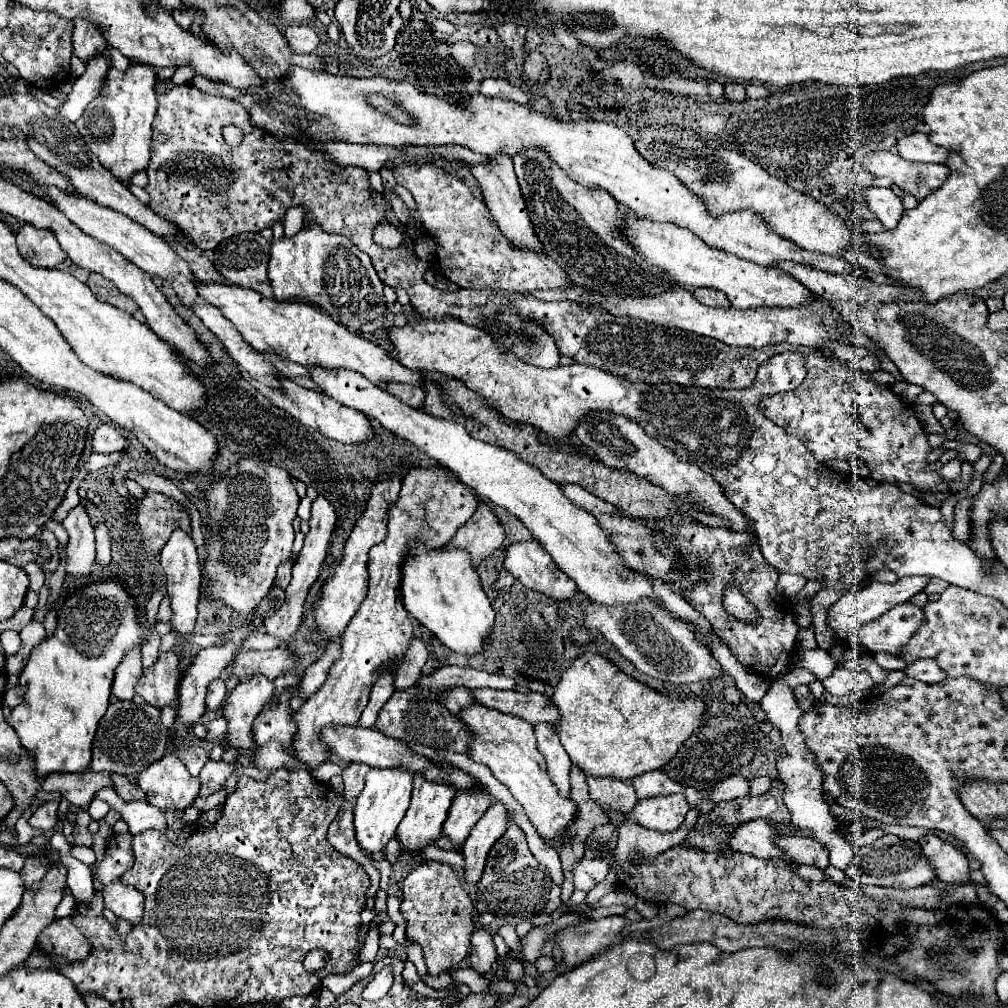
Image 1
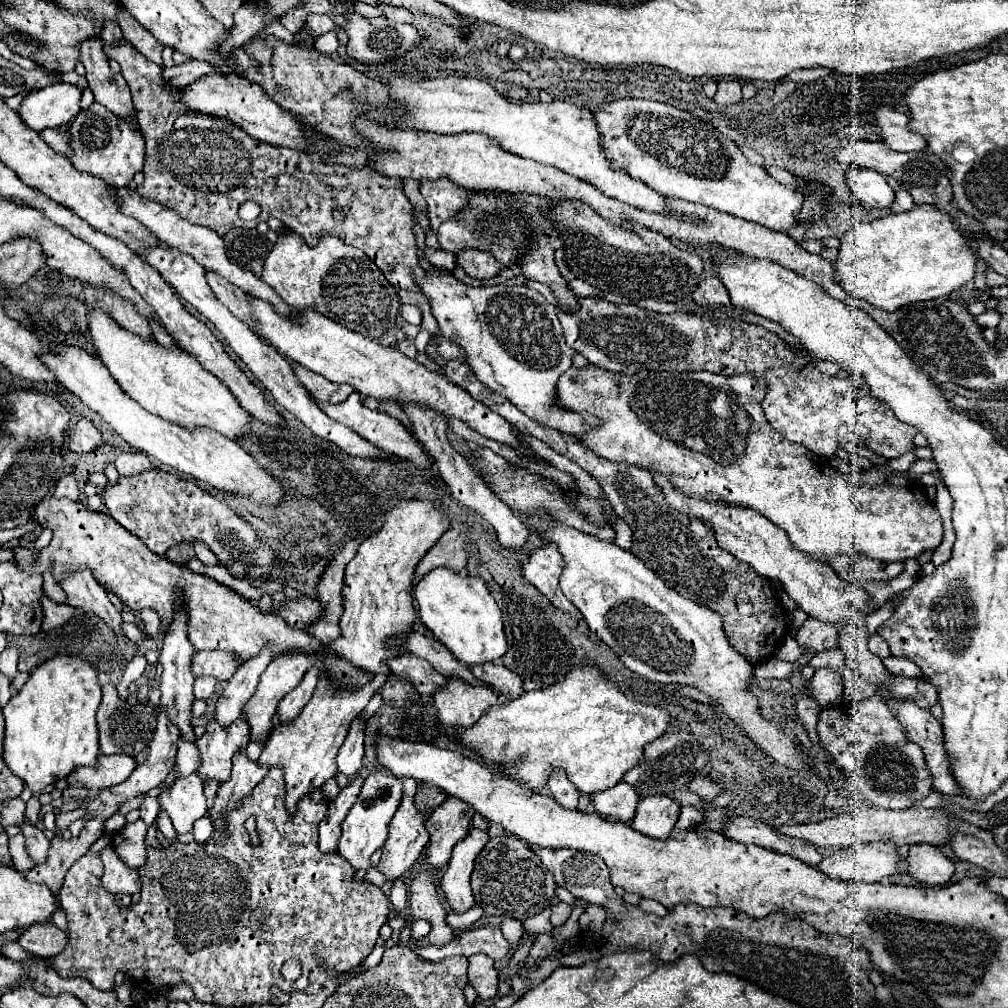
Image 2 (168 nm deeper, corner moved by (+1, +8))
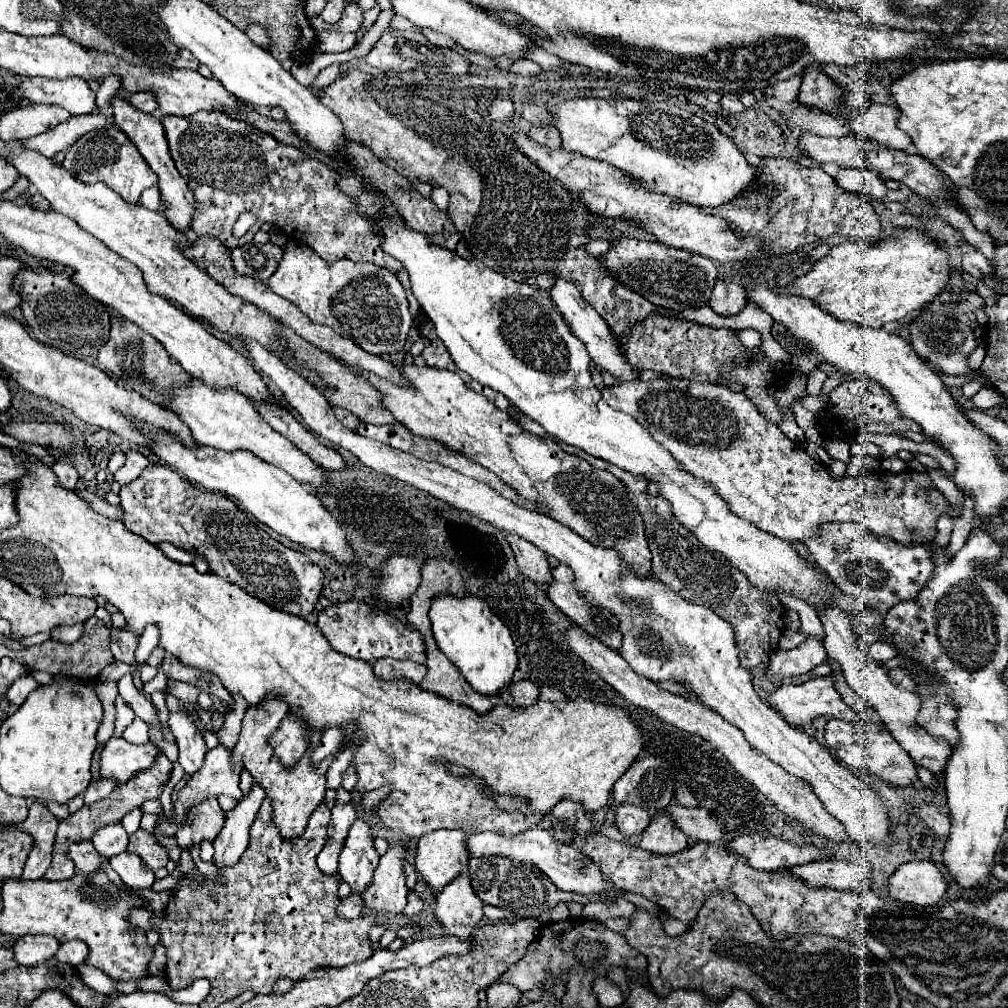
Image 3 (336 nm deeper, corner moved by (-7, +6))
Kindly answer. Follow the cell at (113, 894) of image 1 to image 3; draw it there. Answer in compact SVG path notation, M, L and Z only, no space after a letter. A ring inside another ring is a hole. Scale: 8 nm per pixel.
M122 852L118 856L112 856L110 858L110 866L122 878L122 882L126 886L130 886L132 890L152 888L152 884L154 884L152 868L146 866L138 854Z

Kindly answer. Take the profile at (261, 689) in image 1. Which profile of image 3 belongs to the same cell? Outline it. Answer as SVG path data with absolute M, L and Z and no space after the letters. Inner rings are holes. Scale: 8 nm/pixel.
M216 746L214 750L208 750L208 752L206 752L204 766L198 770L198 774L194 774L194 776L178 790L178 794L176 794L176 798L174 798L174 802L172 802L172 806L174 806L174 818L168 818L166 814L162 814L162 816L158 818L158 830L160 830L160 834L162 834L162 836L174 836L176 830L178 830L178 828L184 824L184 820L186 820L186 812L188 812L190 808L198 806L200 802L204 802L204 800L210 798L210 796L222 796L222 794L226 794L226 796L232 796L232 798L240 800L240 798L242 798L242 792L240 792L240 786L238 786L238 782L240 782L240 772L242 772L242 766L234 766L234 764L230 762L230 750L226 750L224 746Z

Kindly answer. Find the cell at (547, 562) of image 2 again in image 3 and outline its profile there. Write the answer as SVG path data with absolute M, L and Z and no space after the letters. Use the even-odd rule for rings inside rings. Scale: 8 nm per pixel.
M558 564L552 570L552 584L548 586L550 600L580 628L598 638L604 646L620 650L622 632L618 630L618 618L606 608L596 608L574 586L574 572L568 566Z

